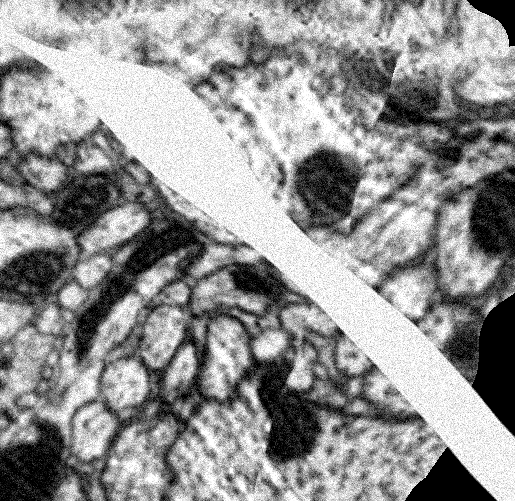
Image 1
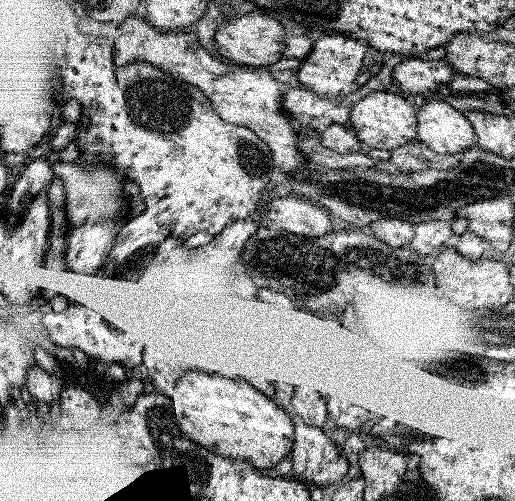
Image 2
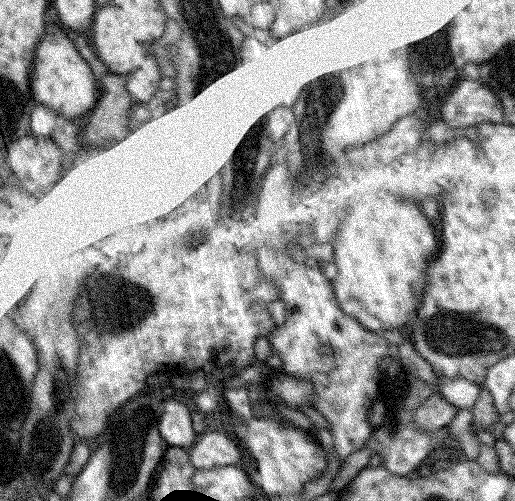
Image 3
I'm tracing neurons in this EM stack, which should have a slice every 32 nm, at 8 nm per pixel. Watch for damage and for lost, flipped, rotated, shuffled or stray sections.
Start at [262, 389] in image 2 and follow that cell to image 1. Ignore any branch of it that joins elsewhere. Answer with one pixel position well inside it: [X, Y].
[92, 158]

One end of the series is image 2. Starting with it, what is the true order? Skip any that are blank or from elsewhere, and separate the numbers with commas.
2, 3, 1

